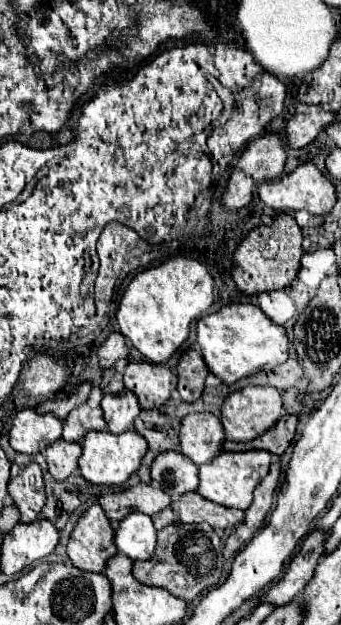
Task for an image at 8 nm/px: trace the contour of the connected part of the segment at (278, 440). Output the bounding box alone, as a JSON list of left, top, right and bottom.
[223,415,297,457]

